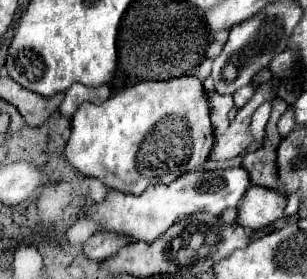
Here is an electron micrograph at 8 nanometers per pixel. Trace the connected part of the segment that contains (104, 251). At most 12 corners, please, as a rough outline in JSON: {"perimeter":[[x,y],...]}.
{"perimeter":[[98,232],[84,244],[92,260],[106,260],[130,244],[128,234]]}

